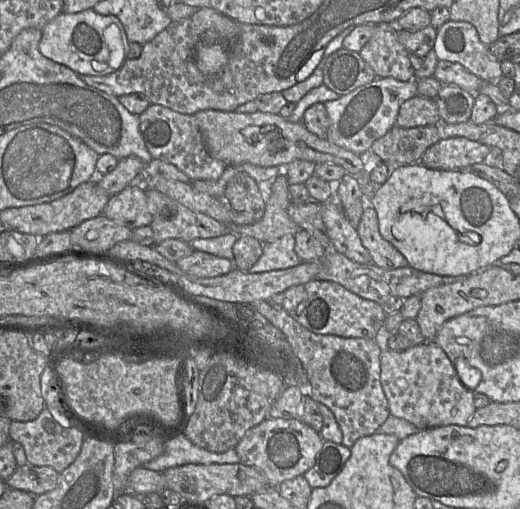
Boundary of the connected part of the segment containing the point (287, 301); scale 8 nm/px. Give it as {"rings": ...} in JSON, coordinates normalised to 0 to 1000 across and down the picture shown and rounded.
{"rings":[[[602,548],[554,566],[544,580],[542,603],[550,613],[583,642],[608,656],[719,668],[744,625],[737,599],[696,585],[640,552]]]}

